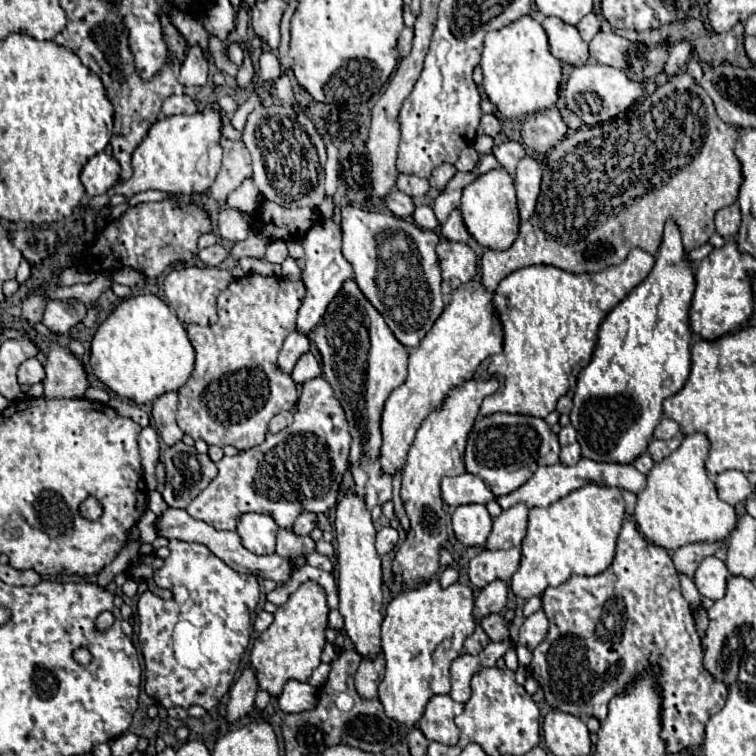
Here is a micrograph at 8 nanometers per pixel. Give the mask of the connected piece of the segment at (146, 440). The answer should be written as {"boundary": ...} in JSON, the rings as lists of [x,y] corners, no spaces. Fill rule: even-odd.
{"boundary":[[[147,426],[139,434],[139,448],[141,448],[141,458],[143,458],[143,472],[145,472],[145,482],[149,490],[157,488],[155,480],[155,466],[159,462],[159,434],[155,428]]]}

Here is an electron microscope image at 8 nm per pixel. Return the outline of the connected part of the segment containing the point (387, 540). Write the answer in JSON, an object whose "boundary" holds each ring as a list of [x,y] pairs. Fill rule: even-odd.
{"boundary":[[[391,526],[381,528],[381,530],[377,532],[375,548],[377,548],[377,552],[383,556],[383,554],[391,552],[391,550],[397,546],[397,540],[399,540],[399,534],[397,534],[397,530],[395,530],[395,528],[391,528]]]}

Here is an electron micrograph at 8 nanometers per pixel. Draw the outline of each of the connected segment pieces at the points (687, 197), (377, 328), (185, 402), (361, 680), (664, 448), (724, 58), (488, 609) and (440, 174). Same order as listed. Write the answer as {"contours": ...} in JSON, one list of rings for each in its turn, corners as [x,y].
{"contours":[[[[689,74],[671,76],[665,86],[659,86],[645,102],[631,106],[623,116],[591,128],[569,130],[563,142],[549,152],[537,208],[529,222],[521,222],[513,246],[505,252],[485,250],[481,260],[483,286],[493,292],[507,274],[531,264],[549,264],[571,274],[595,274],[621,264],[635,246],[657,256],[667,220],[679,226],[687,252],[699,248],[715,232],[715,212],[737,200],[743,180],[739,160],[733,154],[737,138],[737,128],[723,124],[707,92]]],[[[349,278],[343,282],[339,294],[327,306],[327,312],[315,332],[315,344],[323,362],[323,376],[333,386],[341,400],[347,420],[351,424],[351,474],[355,490],[365,498],[367,508],[385,504],[391,500],[391,476],[381,472],[379,448],[381,448],[381,412],[391,390],[401,386],[407,378],[407,348],[391,334],[383,316],[367,302],[357,282]]],[[[251,274],[239,280],[233,280],[227,290],[217,298],[219,320],[209,326],[187,324],[189,340],[195,348],[195,370],[187,384],[179,388],[179,412],[177,424],[193,440],[205,440],[215,446],[235,446],[239,450],[249,450],[265,440],[269,420],[283,412],[293,410],[297,402],[297,390],[291,376],[283,374],[277,366],[277,354],[281,350],[287,334],[295,330],[297,310],[305,298],[305,286],[301,280],[287,280],[275,276]]],[[[379,654],[375,660],[363,660],[355,674],[355,688],[361,698],[375,698],[377,686],[381,684],[385,674],[385,660]]],[[[651,438],[647,452],[651,454],[651,458],[653,458],[655,462],[661,462],[663,458],[667,458],[667,456],[673,452],[673,448],[677,448],[677,446],[679,446],[675,440],[677,440],[677,438],[673,438],[673,440],[671,440],[671,446],[669,446],[665,440],[657,440],[657,438]]],[[[683,20],[679,24],[673,24],[659,32],[643,32],[643,34],[637,34],[637,42],[643,42],[647,48],[653,48],[653,46],[659,46],[663,44],[663,36],[669,36],[673,42],[681,42],[681,40],[687,40],[691,44],[691,48],[697,52],[699,60],[701,62],[707,62],[707,64],[731,64],[731,66],[739,66],[739,68],[749,68],[751,66],[751,60],[745,56],[743,52],[743,24],[735,24],[729,32],[723,32],[723,34],[715,34],[713,30],[707,30],[705,24],[701,20]]],[[[491,582],[487,584],[481,594],[475,598],[475,608],[473,608],[473,616],[475,620],[483,620],[487,614],[495,614],[501,612],[505,608],[507,602],[507,584],[505,582]]],[[[443,164],[443,166],[437,166],[433,172],[431,172],[431,178],[429,178],[429,182],[431,182],[431,186],[433,188],[437,188],[437,190],[443,190],[445,188],[445,184],[455,176],[455,166],[453,164]]]]}

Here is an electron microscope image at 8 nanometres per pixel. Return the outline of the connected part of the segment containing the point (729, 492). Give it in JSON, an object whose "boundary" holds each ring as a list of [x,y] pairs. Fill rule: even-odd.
{"boundary":[[[727,470],[727,472],[721,472],[717,478],[715,478],[715,486],[717,486],[717,494],[723,502],[735,506],[739,502],[745,502],[747,498],[751,498],[753,494],[753,488],[749,484],[749,480],[745,478],[743,472],[739,470]]]}

